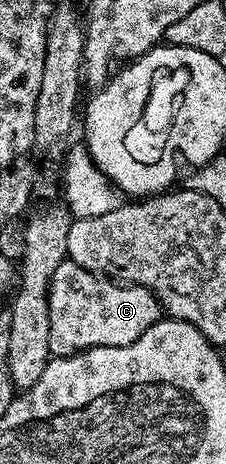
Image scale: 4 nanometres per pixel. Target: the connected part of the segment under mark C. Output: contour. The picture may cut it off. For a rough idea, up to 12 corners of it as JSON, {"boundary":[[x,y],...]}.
{"boundary":[[67,261],[50,279],[51,356],[132,345],[163,315],[147,287]]}

